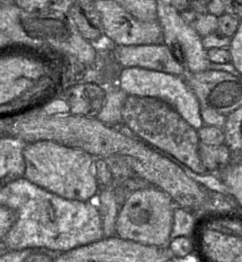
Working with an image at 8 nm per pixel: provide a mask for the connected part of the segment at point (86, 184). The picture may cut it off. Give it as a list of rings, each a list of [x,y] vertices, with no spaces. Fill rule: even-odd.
[[[37,141],[25,146],[23,157],[25,177],[33,184],[65,199],[95,201],[100,185],[94,175],[94,157],[86,151],[53,141]]]

